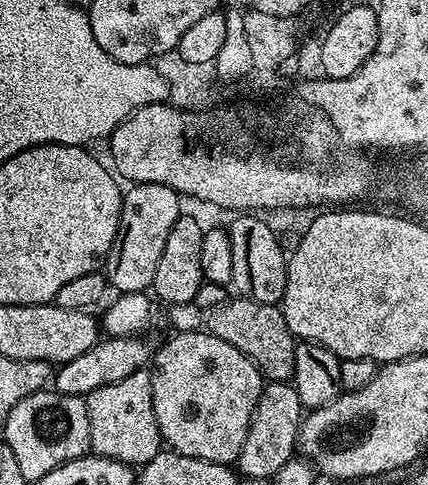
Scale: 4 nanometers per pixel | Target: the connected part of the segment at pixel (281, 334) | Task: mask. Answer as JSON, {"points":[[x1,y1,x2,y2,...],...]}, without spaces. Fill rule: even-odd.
{"points":[[229,297,208,312,207,330,210,335,219,337,219,341,227,341,227,345,235,345,239,353,246,355,260,369,266,380,292,380,298,340,291,333,287,321,281,314,265,315,265,311,267,311,266,304,254,299]]}

